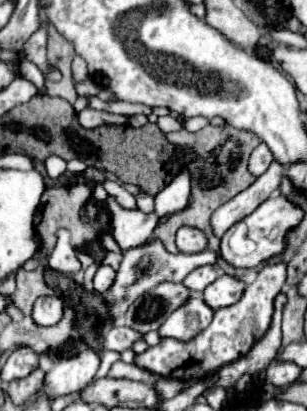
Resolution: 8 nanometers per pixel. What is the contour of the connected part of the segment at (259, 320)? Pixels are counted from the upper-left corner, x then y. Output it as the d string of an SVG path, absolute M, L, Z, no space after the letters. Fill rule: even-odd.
M265 264L265 268L257 274L257 280L245 288L239 302L229 308L215 310L213 322L195 340L177 342L173 338L163 338L157 346L151 346L147 352L137 354L135 364L169 378L207 378L215 374L215 370L219 370L221 366L245 356L253 348L253 344L267 332L273 314L273 298L283 290L285 276L285 264Z

